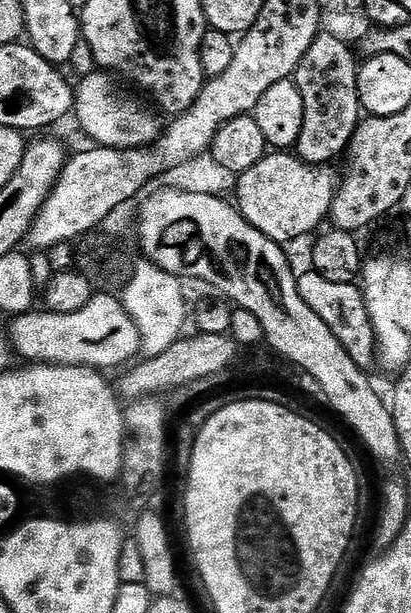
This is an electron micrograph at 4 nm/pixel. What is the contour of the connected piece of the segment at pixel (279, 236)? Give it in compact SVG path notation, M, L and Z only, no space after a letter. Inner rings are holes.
M269 151L240 170L236 208L273 241L286 243L309 233L330 216L339 177L328 164L313 165L289 151Z

